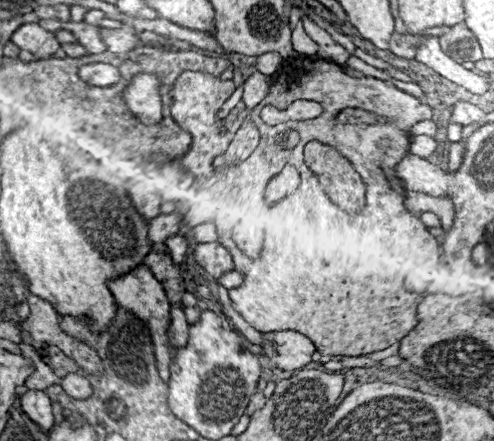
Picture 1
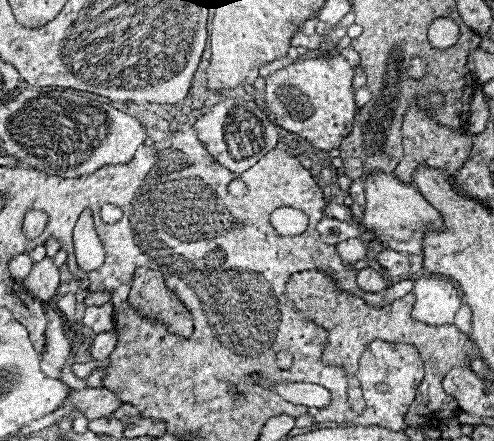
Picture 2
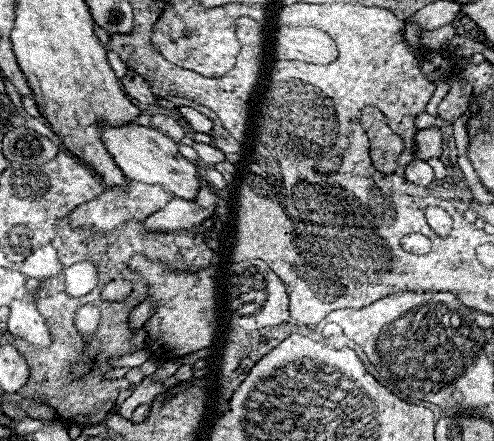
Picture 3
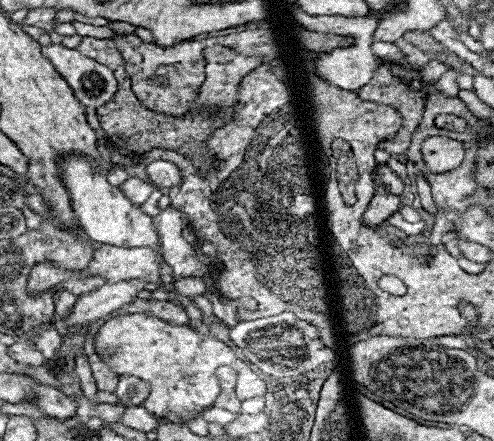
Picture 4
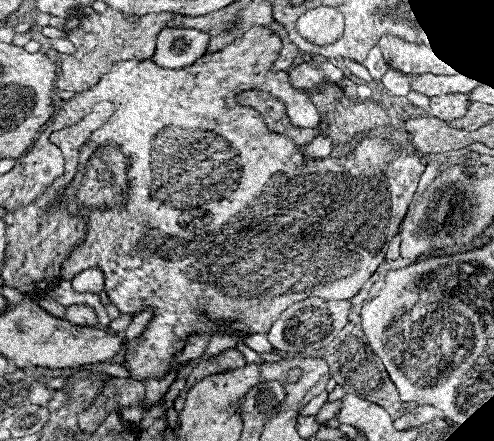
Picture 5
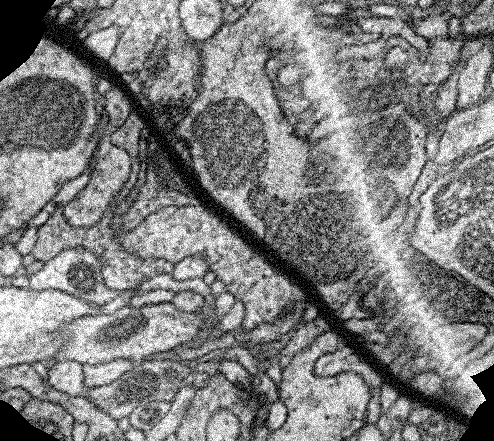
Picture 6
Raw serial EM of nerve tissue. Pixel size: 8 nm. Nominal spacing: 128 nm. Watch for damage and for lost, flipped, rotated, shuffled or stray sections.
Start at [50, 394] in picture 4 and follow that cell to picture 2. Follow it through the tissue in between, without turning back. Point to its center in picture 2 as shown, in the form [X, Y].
[491, 65]

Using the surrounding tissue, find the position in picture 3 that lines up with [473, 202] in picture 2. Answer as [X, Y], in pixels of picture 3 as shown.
[79, 170]

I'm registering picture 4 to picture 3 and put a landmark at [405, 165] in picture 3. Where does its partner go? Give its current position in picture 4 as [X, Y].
[370, 200]

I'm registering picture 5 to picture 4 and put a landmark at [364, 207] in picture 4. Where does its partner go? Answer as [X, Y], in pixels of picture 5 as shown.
[317, 122]

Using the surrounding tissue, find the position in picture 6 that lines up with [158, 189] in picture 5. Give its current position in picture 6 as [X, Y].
[213, 185]

